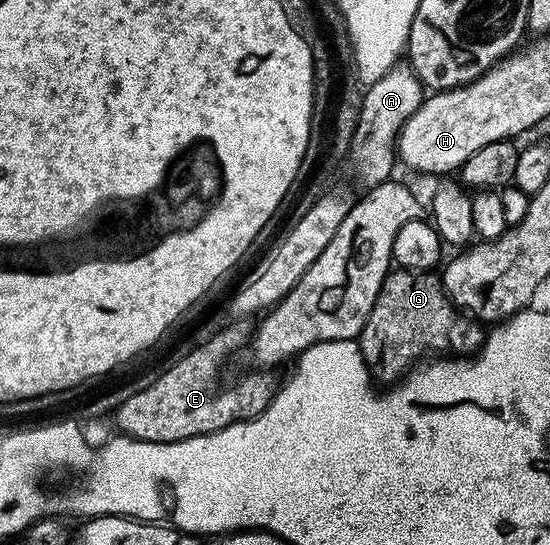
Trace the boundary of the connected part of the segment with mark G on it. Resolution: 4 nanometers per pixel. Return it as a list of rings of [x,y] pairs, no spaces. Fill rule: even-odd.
[[[393,270],[384,275],[378,301],[374,301],[374,309],[370,309],[370,317],[366,317],[366,325],[358,340],[373,380],[380,385],[395,384],[408,374],[413,364],[433,353],[447,353],[452,357],[475,356],[484,343],[485,328],[451,303],[443,282],[432,273]]]

